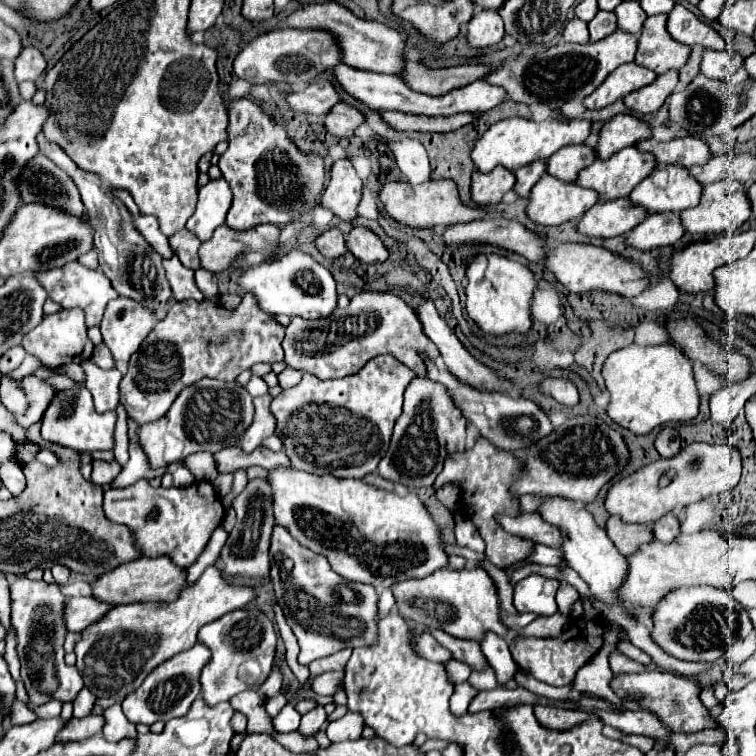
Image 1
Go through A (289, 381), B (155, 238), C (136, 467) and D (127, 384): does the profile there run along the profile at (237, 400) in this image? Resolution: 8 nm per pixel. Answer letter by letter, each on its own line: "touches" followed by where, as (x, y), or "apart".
A: apart
B: apart
C: touches (147, 458)
D: touches (183, 389)

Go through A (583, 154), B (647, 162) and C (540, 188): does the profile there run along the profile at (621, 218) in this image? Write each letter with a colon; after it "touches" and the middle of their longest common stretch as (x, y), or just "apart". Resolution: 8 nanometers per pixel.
A: apart
B: touches (612, 199)
C: touches (585, 213)

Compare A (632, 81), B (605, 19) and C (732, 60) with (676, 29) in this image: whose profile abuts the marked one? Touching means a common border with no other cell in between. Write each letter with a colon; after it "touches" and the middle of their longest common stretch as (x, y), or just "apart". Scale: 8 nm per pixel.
A: apart
B: apart
C: touches (714, 49)

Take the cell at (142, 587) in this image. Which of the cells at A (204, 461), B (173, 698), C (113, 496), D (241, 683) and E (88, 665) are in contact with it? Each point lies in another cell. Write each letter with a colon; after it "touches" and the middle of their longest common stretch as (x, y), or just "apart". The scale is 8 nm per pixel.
A: apart
B: apart
C: touches (163, 556)
D: apart
E: touches (151, 601)

